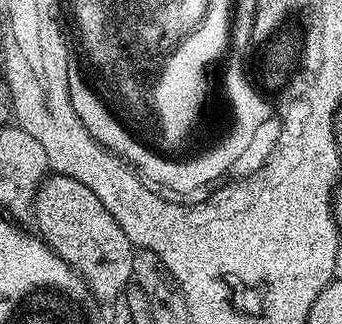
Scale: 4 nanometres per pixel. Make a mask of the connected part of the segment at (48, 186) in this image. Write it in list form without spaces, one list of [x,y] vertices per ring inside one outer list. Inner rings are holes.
[[[56,173],[41,182],[33,202],[31,219],[37,222],[36,234],[81,279],[98,301],[116,300],[130,286],[133,277],[134,245],[119,229],[115,217],[107,213],[103,201],[75,177]]]

